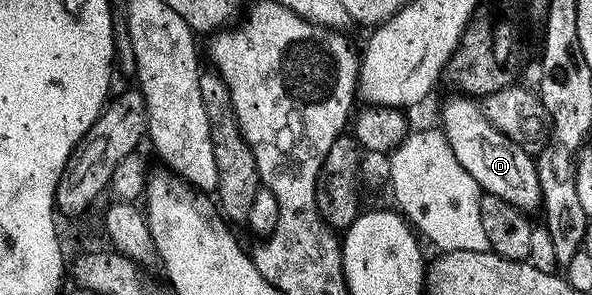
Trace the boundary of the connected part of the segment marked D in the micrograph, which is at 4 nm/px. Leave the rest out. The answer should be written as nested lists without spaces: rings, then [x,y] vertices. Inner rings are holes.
[[[464,95],[453,96],[442,109],[440,127],[449,139],[457,161],[485,194],[494,194],[525,213],[537,212],[541,208],[542,191],[535,158],[521,145],[506,138],[488,120],[477,100]]]

